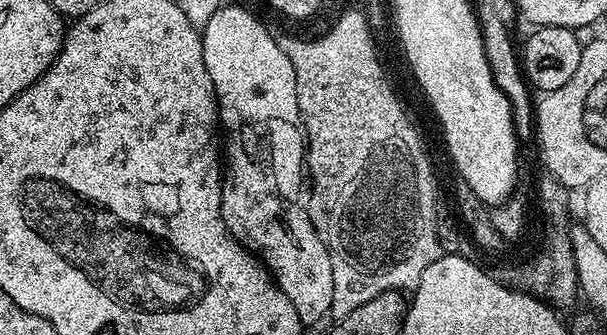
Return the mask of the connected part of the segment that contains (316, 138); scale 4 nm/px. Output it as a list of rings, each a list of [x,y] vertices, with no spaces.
[[[348,16],[345,21],[337,25],[332,36],[326,37],[320,44],[300,45],[297,41],[285,43],[282,51],[291,59],[295,67],[295,87],[297,88],[297,106],[301,112],[301,125],[307,138],[307,181],[313,190],[307,193],[307,208],[309,218],[319,235],[319,239],[327,247],[331,255],[331,271],[333,272],[333,308],[334,318],[340,319],[351,315],[355,307],[363,307],[367,299],[375,299],[375,295],[392,293],[394,291],[409,291],[416,286],[417,281],[423,275],[425,268],[435,258],[442,256],[441,245],[436,237],[436,221],[439,214],[437,208],[437,185],[433,182],[433,169],[425,158],[425,149],[421,146],[421,137],[413,130],[409,117],[405,114],[403,106],[397,102],[381,65],[377,62],[377,53],[373,50],[375,38],[369,31],[369,26],[362,24],[361,17]]]

